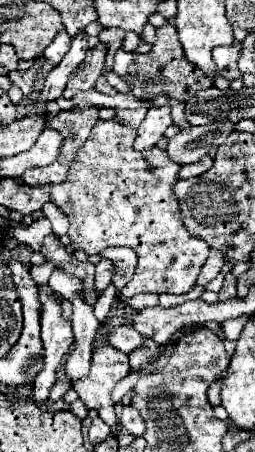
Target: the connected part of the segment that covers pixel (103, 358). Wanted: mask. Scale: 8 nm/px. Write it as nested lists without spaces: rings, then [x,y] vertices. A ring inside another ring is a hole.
[[[110,345],[96,347],[92,353],[88,377],[80,377],[80,381],[72,385],[84,405],[88,409],[96,409],[98,417],[104,419],[112,429],[116,429],[118,417],[110,393],[114,385],[126,377],[128,369],[128,355]]]

